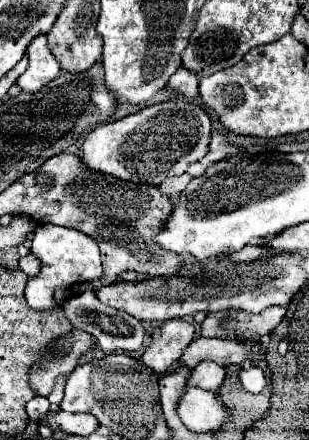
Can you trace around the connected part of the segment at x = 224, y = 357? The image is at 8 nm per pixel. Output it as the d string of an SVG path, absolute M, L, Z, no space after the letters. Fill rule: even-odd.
M195 338L187 348L183 348L181 364L187 368L195 368L203 360L213 360L219 366L227 364L243 364L251 344L227 342L221 338Z

